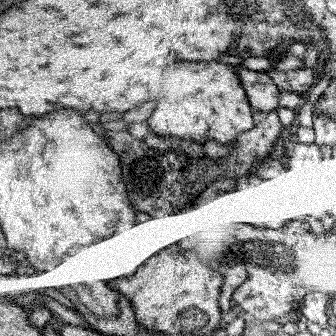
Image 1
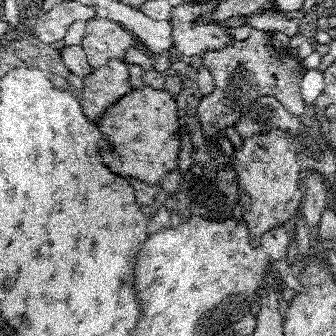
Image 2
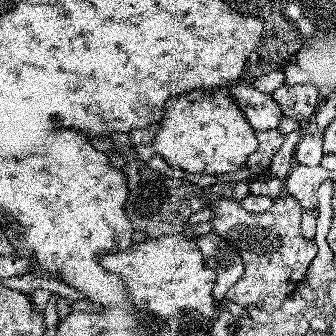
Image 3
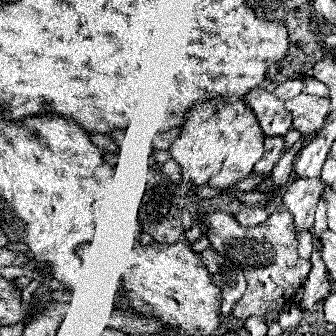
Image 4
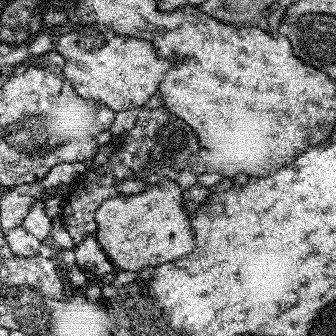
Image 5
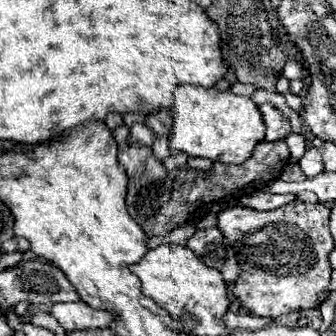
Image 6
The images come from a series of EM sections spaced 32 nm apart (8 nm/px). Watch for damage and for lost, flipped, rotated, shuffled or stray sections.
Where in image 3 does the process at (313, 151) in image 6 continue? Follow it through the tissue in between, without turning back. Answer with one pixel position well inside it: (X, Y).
(304, 183)

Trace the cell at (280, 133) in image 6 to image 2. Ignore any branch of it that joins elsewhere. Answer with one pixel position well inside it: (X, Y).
(100, 90)

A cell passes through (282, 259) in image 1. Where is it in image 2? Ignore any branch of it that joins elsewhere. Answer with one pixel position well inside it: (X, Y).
(245, 69)

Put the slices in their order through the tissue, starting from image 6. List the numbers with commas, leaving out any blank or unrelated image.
6, 5, 1, 3, 4, 2

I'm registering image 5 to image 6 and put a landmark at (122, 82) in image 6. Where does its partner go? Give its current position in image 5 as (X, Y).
(239, 217)

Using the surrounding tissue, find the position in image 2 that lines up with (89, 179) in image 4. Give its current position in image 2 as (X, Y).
(192, 238)

